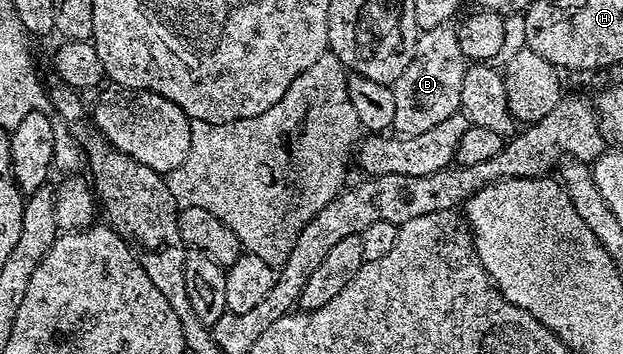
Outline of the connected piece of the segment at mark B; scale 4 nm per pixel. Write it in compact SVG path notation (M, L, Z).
M446 22L437 28L422 31L413 60L409 60L409 68L405 68L405 72L401 72L399 79L393 83L395 112L391 130L398 137L421 136L421 132L437 128L441 120L449 120L449 116L460 113L469 59L461 52L459 30L453 27L451 22Z

